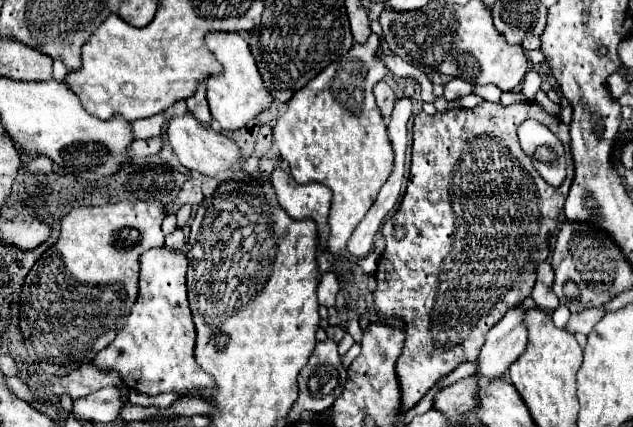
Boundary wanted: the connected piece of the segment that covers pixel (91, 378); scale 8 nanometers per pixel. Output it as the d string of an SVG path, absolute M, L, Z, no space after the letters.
M91 362L77 368L75 372L71 372L69 376L51 376L51 380L47 382L47 390L59 398L63 394L71 396L71 400L77 400L77 398L83 398L103 386L117 386L117 388L123 388L123 380L121 376L117 376L115 372L105 372L105 370L99 370L97 366L93 366Z

